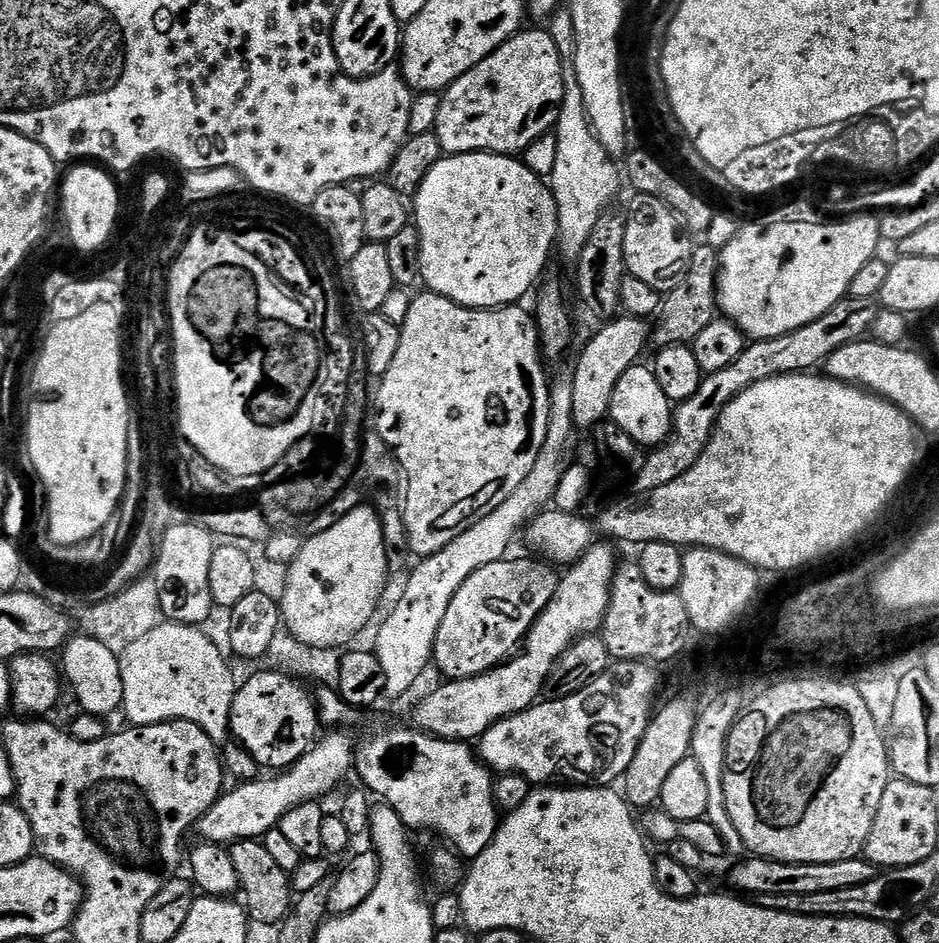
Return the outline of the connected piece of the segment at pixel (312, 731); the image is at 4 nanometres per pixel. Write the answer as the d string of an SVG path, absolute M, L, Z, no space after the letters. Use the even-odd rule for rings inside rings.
M257 670L236 689L232 703L231 735L235 743L252 755L265 769L283 770L301 760L317 739L316 701L299 679L283 670Z

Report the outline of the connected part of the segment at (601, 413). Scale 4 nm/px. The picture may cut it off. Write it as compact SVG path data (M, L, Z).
M627 314L617 315L616 319L609 320L592 336L592 341L580 352L580 357L576 360L576 369L570 373L572 389L574 390L574 422L577 429L595 429L608 416L610 410L610 398L614 398L614 386L618 386L618 378L626 374L632 365L641 359L640 355L644 352L644 347L650 344L650 324L647 319L630 316Z

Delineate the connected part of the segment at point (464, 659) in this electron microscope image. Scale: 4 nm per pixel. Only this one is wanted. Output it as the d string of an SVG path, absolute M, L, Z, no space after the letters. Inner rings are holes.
M540 558L512 559L482 566L454 594L454 602L450 602L442 626L438 626L432 651L435 667L440 667L444 678L465 680L503 664L523 645L536 619L550 606L550 598L560 585L557 569Z

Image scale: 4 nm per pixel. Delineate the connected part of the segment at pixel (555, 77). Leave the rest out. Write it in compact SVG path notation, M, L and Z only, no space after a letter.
M536 28L521 30L512 36L494 54L490 54L478 66L474 66L462 78L458 78L440 96L438 122L434 129L438 142L445 153L494 152L497 154L520 154L534 138L544 136L556 127L564 97L562 58L558 46L547 30Z

